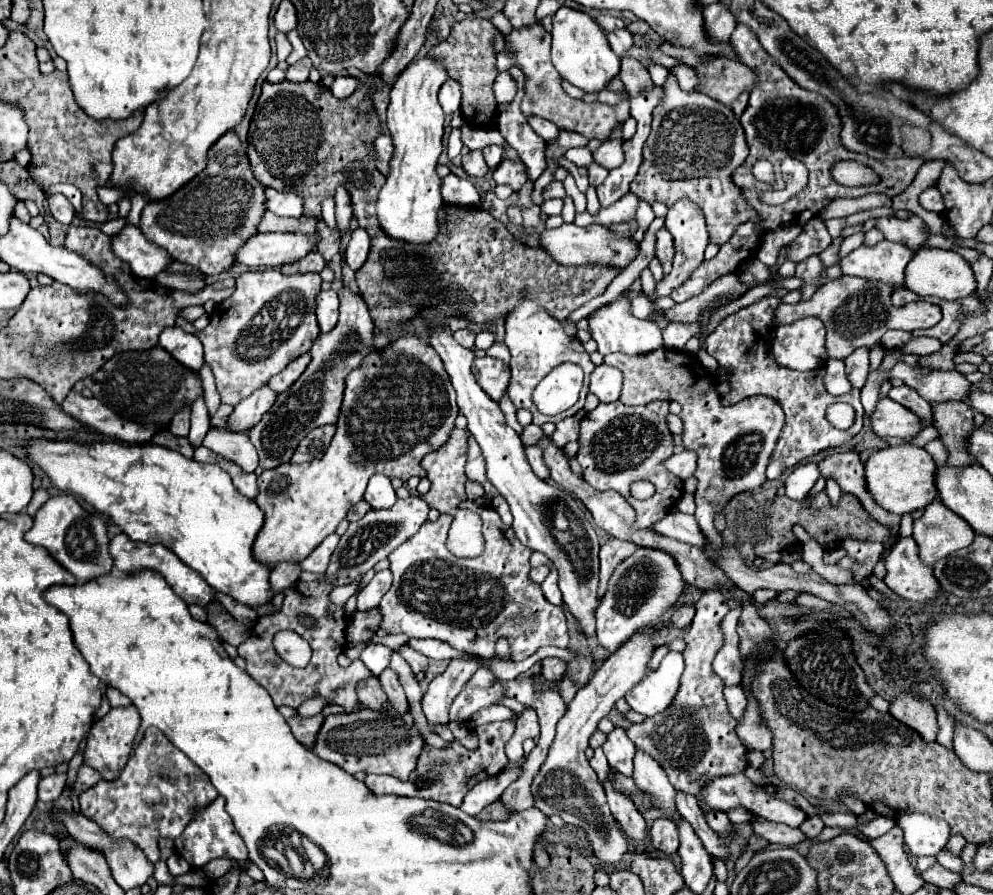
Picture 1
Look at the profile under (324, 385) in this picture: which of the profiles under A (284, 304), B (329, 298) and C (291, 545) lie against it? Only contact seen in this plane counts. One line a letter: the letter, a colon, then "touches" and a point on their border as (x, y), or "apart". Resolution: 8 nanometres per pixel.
A: touches (314, 341)
B: touches (338, 315)
C: touches (277, 465)

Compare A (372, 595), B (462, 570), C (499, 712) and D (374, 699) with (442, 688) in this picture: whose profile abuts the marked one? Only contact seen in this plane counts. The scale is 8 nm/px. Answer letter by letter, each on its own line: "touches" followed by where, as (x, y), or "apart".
A: apart
B: touches (476, 655)
C: apart
D: apart

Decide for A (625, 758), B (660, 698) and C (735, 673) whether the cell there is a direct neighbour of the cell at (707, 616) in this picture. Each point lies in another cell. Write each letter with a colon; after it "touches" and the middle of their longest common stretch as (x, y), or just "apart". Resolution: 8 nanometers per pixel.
A: touches (630, 739)
B: touches (677, 690)
C: touches (719, 649)

